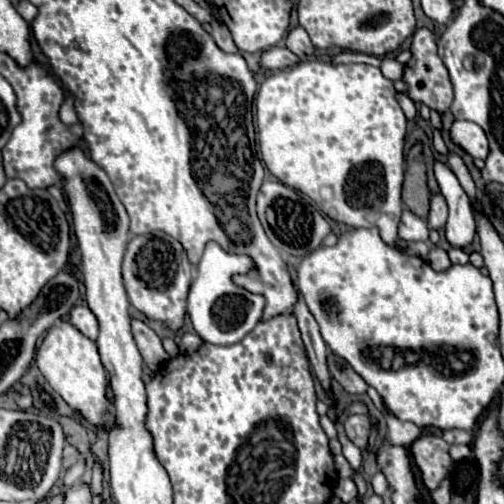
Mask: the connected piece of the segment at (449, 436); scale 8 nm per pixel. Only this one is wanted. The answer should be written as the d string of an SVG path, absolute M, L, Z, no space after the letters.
M450 429L450 431L444 431L442 433L442 437L444 437L444 441L448 441L450 445L452 443L472 443L472 431L462 431L462 429Z

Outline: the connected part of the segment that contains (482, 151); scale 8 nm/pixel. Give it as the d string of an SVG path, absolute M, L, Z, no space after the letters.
M454 121L450 127L450 139L454 145L464 149L474 159L484 159L488 155L488 141L480 125L472 121Z

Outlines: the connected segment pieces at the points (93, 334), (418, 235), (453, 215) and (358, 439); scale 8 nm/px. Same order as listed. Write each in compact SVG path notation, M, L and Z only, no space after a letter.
M74 305L74 309L70 311L70 323L84 333L88 339L96 339L98 337L98 321L94 317L94 313L86 307L86 305Z
M404 209L402 221L398 227L398 237L404 241L428 241L428 225L412 211Z
M434 163L434 175L440 187L440 193L444 195L450 215L446 221L446 239L452 247L458 249L466 249L474 235L476 235L476 221L470 209L470 201L462 189L462 185L458 183L456 175L450 171L450 167L442 165L442 163Z
M350 415L344 421L344 429L346 429L346 437L360 449L366 447L368 437L370 437L370 419L366 415Z

